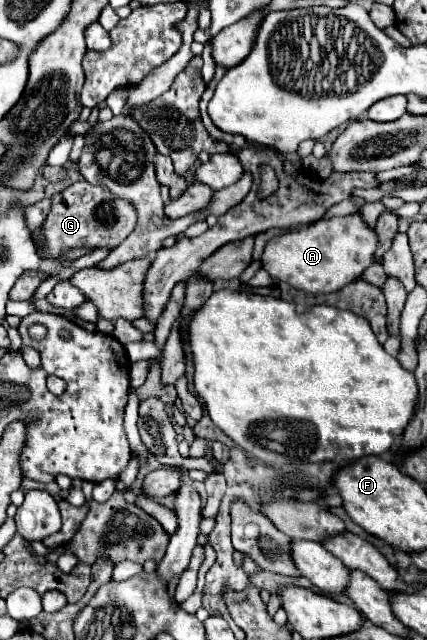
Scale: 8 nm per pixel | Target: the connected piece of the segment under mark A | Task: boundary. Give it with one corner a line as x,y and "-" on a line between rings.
356,213
348,217
322,219
306,229
272,237
264,247
260,263
270,277
280,279
290,287
304,291
306,295
326,295
340,291
342,287
358,279
372,265
376,247
376,231
370,229

